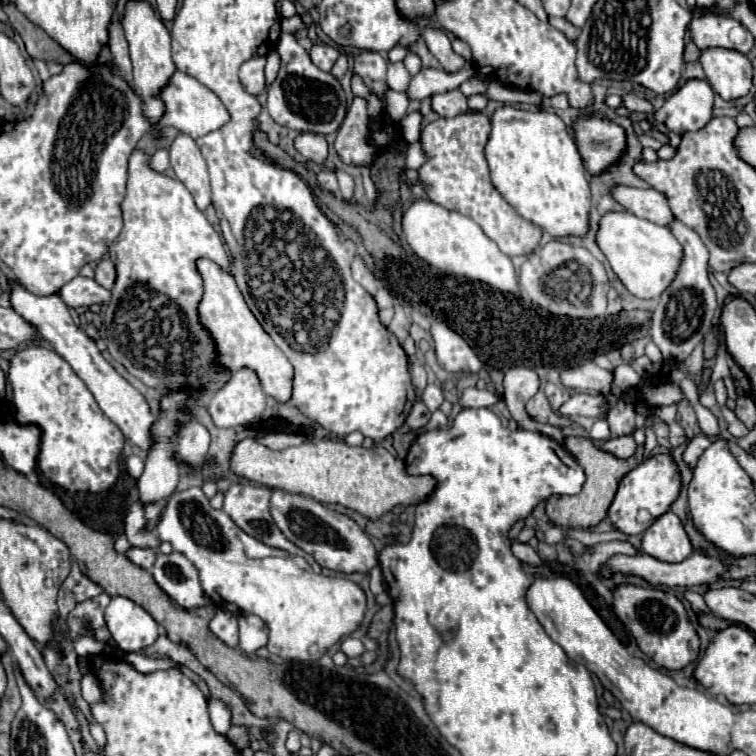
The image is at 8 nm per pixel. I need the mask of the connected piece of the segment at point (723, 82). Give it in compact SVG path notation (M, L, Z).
M705 48L699 62L707 82L723 100L735 100L749 92L753 84L753 66L745 54L725 48Z

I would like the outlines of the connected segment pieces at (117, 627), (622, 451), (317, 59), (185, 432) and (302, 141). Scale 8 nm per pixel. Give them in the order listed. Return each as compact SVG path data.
M113 596L105 610L107 628L123 652L141 652L159 638L157 622L125 596Z
M629 434L629 436L615 436L615 438L607 440L601 448L615 454L615 456L619 456L619 458L631 458L637 450L637 444L635 444L633 436Z
M313 44L313 48L311 48L311 60L323 72L331 70L337 56L339 56L339 52L335 48L331 48L331 46L325 46L325 44Z
M187 420L179 432L177 448L181 460L187 460L191 464L191 472L201 472L199 464L207 458L209 450L209 432L195 420Z
M301 132L295 138L295 148L299 154L303 154L307 160L313 160L317 164L323 164L327 158L327 140L321 134L313 132Z

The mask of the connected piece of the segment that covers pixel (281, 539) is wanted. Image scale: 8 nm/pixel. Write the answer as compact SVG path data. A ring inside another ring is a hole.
M233 484L233 486L225 492L223 510L225 510L225 512L231 516L231 520L233 520L241 530L245 530L249 536L261 540L261 542L267 544L267 546L281 548L281 550L285 550L285 552L303 556L303 558L311 564L311 568L319 574L319 572L321 572L321 566L319 566L307 552L303 552L299 546L295 546L291 540L287 540L287 538L283 536L283 532L279 530L279 526L273 522L271 512L269 512L269 498L271 498L271 490L269 490L269 488L263 488L263 486L249 486L249 484Z

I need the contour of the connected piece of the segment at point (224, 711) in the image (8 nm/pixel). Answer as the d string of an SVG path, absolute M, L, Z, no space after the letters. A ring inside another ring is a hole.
M209 696L209 714L211 714L213 728L219 734L227 734L227 730L231 728L231 708L229 708L229 704L223 702L221 698Z

